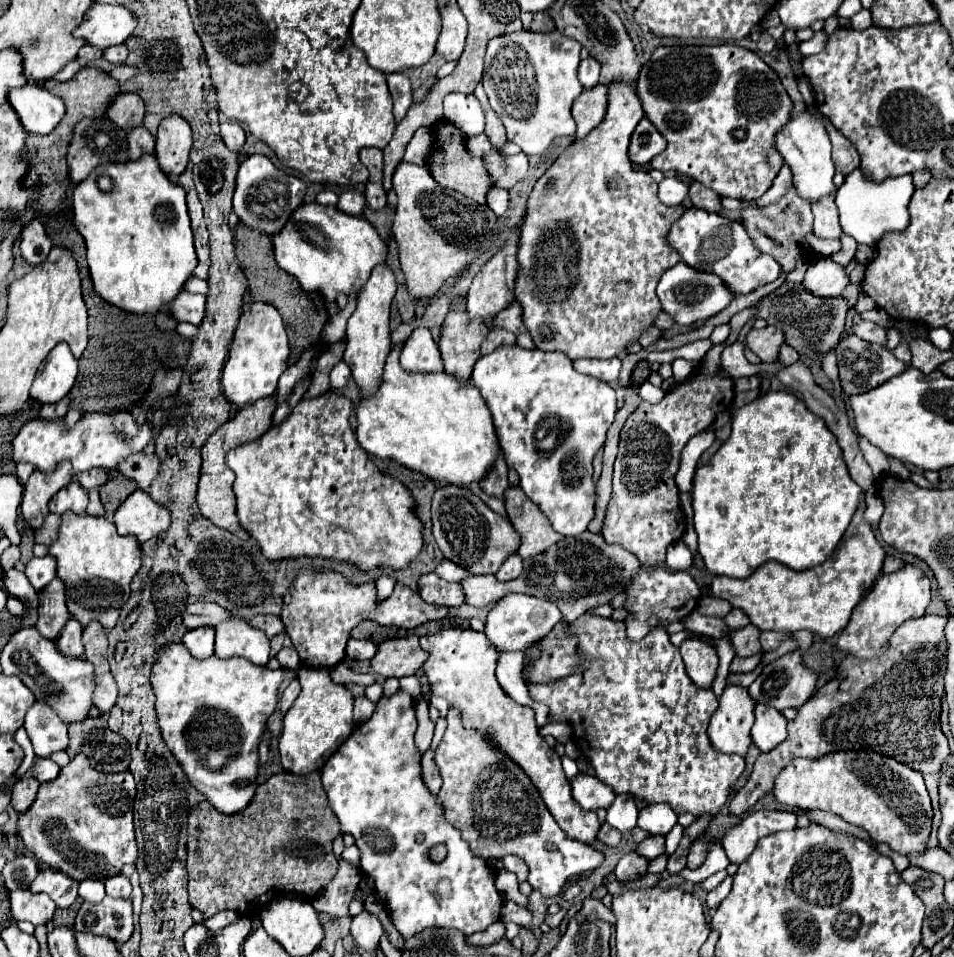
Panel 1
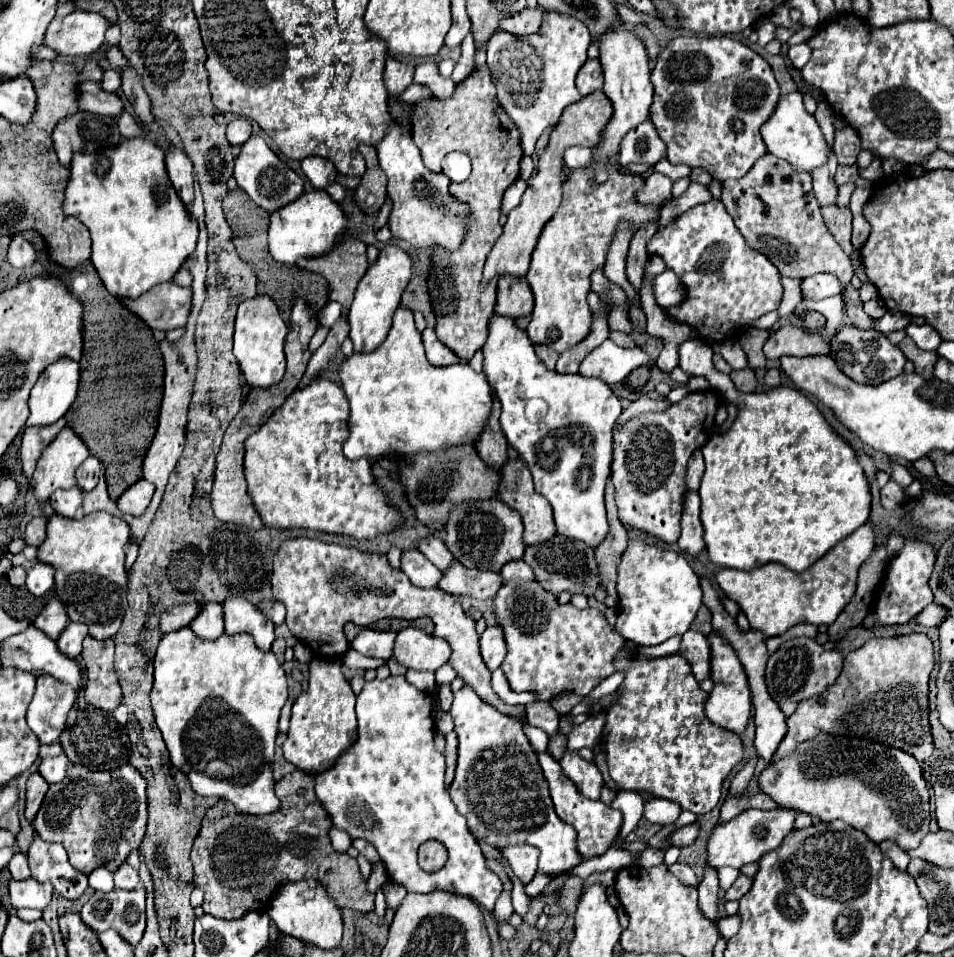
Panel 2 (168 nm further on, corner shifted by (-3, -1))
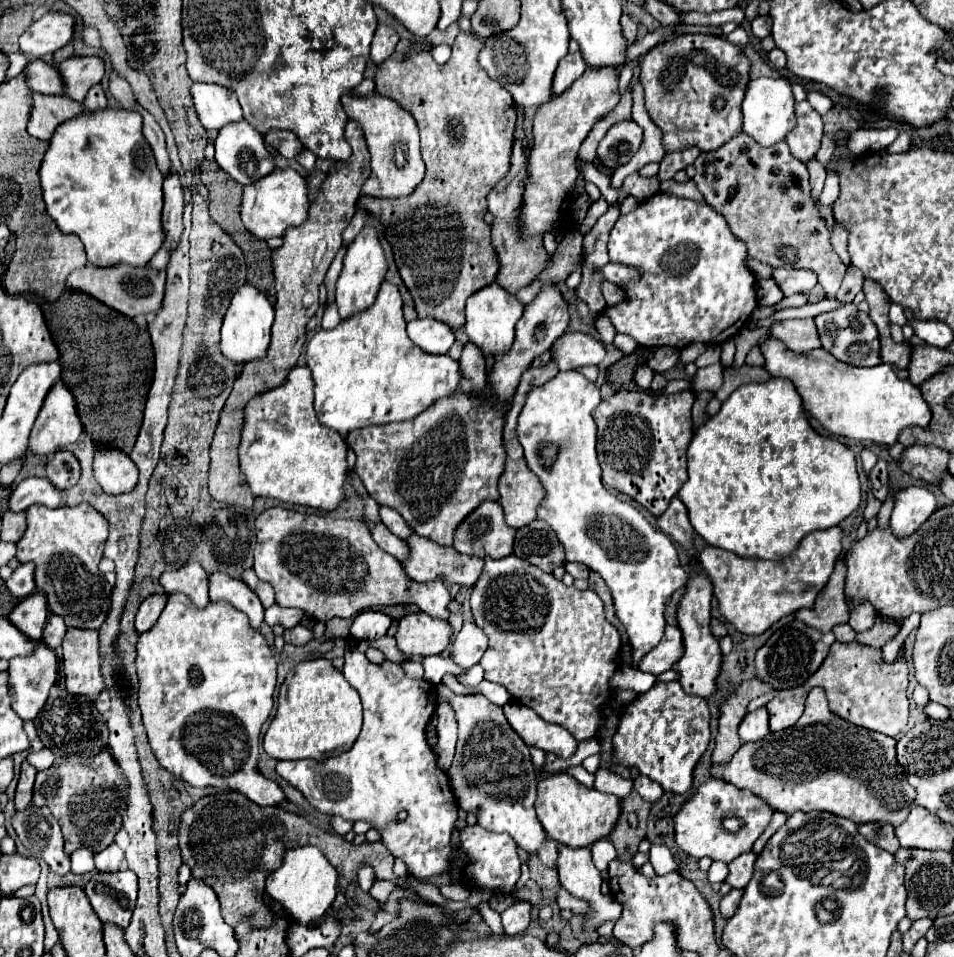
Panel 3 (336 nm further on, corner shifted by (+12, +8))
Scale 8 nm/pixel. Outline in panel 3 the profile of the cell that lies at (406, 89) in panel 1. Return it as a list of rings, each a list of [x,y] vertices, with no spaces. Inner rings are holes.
[[[379,25],[371,43],[371,59],[375,63],[381,63],[385,57],[389,57],[399,43],[399,35],[393,27],[389,25]]]

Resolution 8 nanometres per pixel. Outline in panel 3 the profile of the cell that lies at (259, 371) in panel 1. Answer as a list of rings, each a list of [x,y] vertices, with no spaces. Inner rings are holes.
[[[253,285],[239,287],[223,319],[221,353],[235,363],[247,363],[251,359],[263,357],[269,347],[271,325],[273,325],[273,305],[267,301],[267,297],[261,291],[257,291]]]

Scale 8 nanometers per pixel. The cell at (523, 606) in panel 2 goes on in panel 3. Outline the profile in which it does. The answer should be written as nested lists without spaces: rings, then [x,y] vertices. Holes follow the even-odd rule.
[[[509,555],[509,557],[503,557],[503,559],[491,559],[491,557],[485,557],[485,567],[483,567],[483,573],[481,577],[477,579],[477,583],[473,585],[473,591],[471,591],[471,613],[473,613],[473,619],[475,623],[485,631],[485,635],[489,637],[489,647],[481,659],[481,667],[485,671],[485,679],[487,681],[493,681],[493,683],[499,683],[503,685],[513,701],[521,703],[521,705],[527,705],[531,707],[533,711],[537,711],[537,715],[541,715],[541,719],[549,721],[549,723],[557,723],[561,727],[565,727],[577,741],[587,741],[587,739],[593,739],[597,735],[597,729],[599,729],[599,719],[601,719],[601,709],[607,705],[607,701],[615,695],[609,681],[613,677],[613,673],[619,669],[619,651],[621,651],[621,635],[617,631],[615,625],[611,625],[605,617],[605,609],[603,609],[603,601],[599,599],[599,595],[591,589],[577,589],[575,585],[571,587],[565,587],[561,581],[557,581],[553,577],[553,573],[545,573],[541,571],[539,567],[533,567],[529,561],[525,559],[519,559],[515,555]]]

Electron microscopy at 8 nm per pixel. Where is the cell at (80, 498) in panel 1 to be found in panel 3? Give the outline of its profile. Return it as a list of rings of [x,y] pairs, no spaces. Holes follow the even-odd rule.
[[[27,477],[23,479],[9,497],[9,509],[11,511],[25,511],[33,503],[41,503],[45,507],[59,507],[59,489],[55,489],[47,479],[39,477]]]

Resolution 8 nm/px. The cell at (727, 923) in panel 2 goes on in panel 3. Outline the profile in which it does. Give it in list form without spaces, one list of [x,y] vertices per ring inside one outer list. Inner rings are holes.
[[[731,889],[731,891],[723,897],[723,901],[721,901],[721,907],[719,907],[721,915],[723,915],[723,917],[731,917],[731,915],[735,913],[735,909],[739,907],[741,897],[743,897],[743,889]]]

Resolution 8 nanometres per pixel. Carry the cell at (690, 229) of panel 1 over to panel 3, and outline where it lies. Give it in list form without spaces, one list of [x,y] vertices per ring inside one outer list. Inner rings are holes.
[[[657,193],[641,201],[631,213],[621,215],[611,229],[609,259],[641,273],[639,279],[621,285],[625,301],[603,309],[603,315],[613,323],[615,333],[633,337],[641,347],[683,349],[691,343],[723,343],[739,333],[757,307],[755,275],[747,267],[745,243],[731,235],[731,229],[717,211],[691,199]]]

